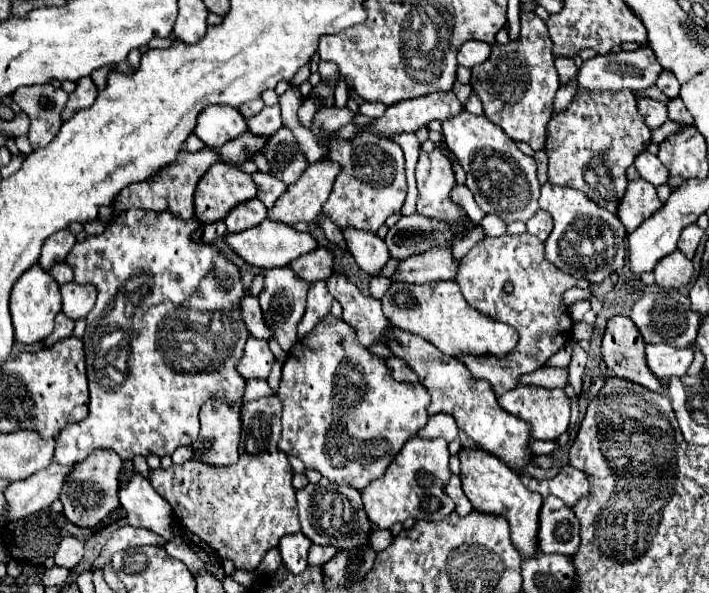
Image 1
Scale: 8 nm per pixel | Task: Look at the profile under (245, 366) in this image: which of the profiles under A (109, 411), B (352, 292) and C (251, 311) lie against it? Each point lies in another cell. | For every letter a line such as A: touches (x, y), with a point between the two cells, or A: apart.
A: touches (243, 348)
B: apart
C: touches (258, 338)

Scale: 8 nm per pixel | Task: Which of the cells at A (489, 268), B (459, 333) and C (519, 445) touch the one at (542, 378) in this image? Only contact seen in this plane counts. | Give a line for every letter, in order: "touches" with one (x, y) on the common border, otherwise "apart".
A: touches (529, 372)
B: apart
C: apart

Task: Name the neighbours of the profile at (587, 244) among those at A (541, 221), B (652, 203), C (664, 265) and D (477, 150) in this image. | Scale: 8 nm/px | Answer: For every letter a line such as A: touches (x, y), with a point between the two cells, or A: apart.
A: touches (552, 221)
B: touches (623, 224)
C: apart
D: touches (538, 197)

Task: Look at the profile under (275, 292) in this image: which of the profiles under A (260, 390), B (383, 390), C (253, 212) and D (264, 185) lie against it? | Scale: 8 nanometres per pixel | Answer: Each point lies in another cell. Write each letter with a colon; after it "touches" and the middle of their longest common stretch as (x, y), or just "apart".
A: apart
B: touches (291, 345)
C: apart
D: apart

